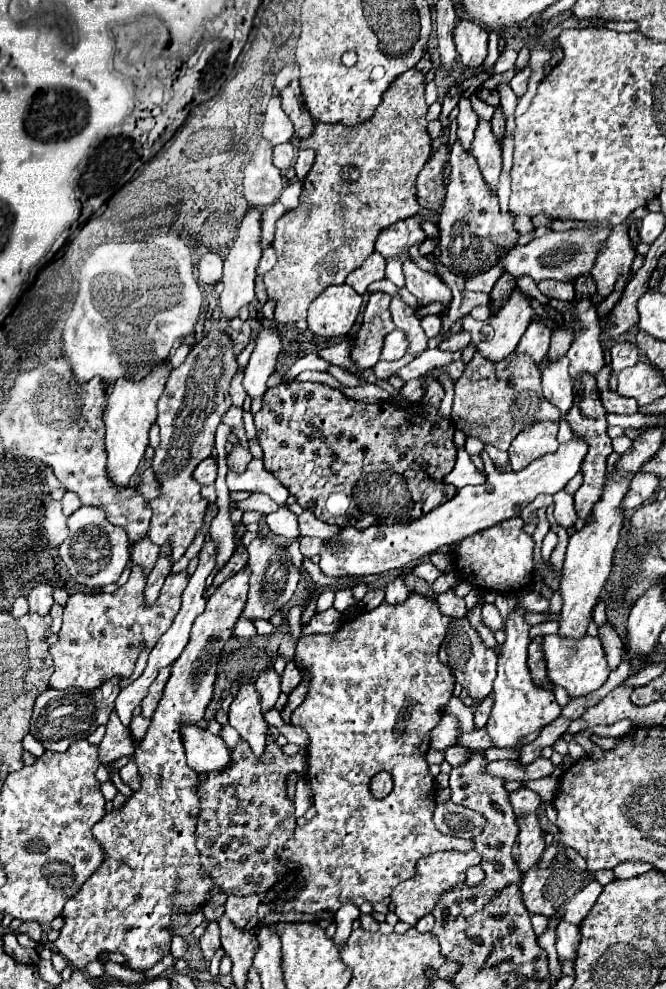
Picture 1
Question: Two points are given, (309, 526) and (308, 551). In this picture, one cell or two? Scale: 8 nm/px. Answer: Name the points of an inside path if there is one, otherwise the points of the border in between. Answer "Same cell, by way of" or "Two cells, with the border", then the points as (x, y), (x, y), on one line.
Two cells, with the border (300, 536), (318, 538), (325, 542)

